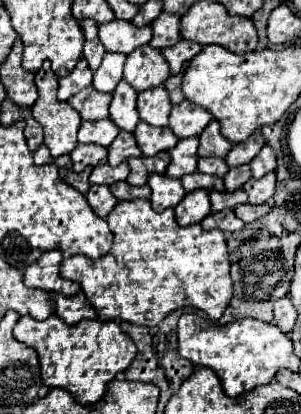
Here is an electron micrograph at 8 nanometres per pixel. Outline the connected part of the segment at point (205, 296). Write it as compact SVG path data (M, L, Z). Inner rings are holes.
M147 198L117 202L111 214L107 216L107 224L115 234L115 244L109 250L109 254L97 260L89 260L83 256L69 256L63 258L61 262L63 278L81 284L81 290L87 294L91 306L95 306L99 320L121 318L131 324L141 324L151 328L157 326L169 312L185 306L193 306L207 312L211 320L221 318L233 294L233 284L229 276L231 262L227 254L225 236L221 230L203 230L199 224L181 228L175 222L173 208L167 208L163 212L153 212Z

